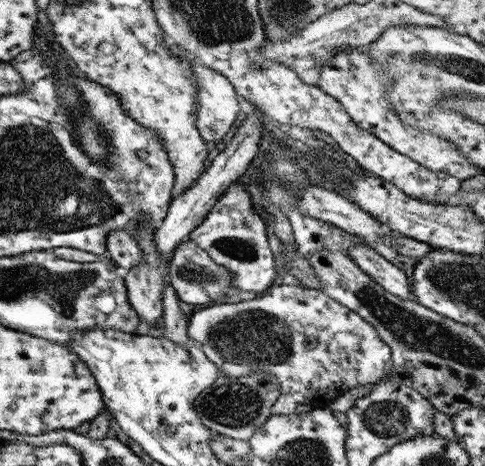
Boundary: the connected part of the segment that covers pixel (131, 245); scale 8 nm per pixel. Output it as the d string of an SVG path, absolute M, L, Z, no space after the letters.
M114 229L108 233L108 257L118 266L122 274L127 273L134 265L143 262L142 249L130 232Z

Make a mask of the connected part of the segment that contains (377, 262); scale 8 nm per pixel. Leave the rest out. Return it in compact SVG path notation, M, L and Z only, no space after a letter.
M369 244L350 249L350 254L361 269L368 272L383 289L402 300L416 300L413 285L408 281L406 265L400 261L384 258Z

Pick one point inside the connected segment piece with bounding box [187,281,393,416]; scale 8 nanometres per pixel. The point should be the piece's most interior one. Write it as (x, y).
(318, 349)

